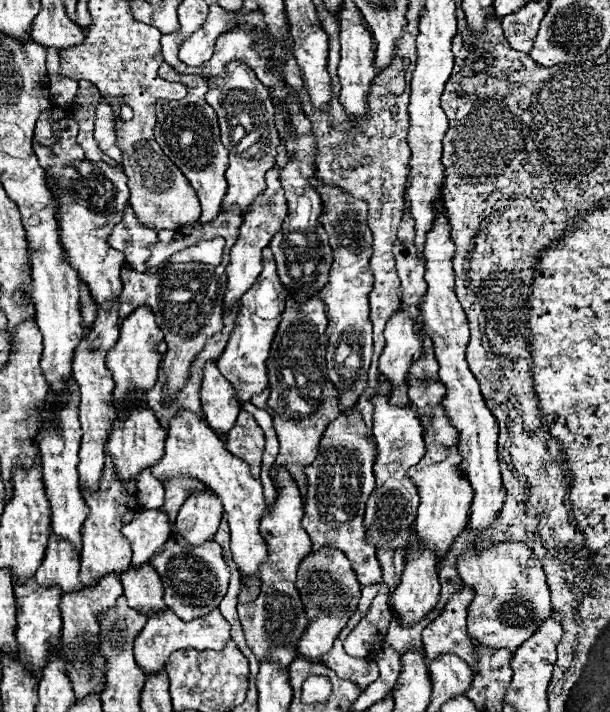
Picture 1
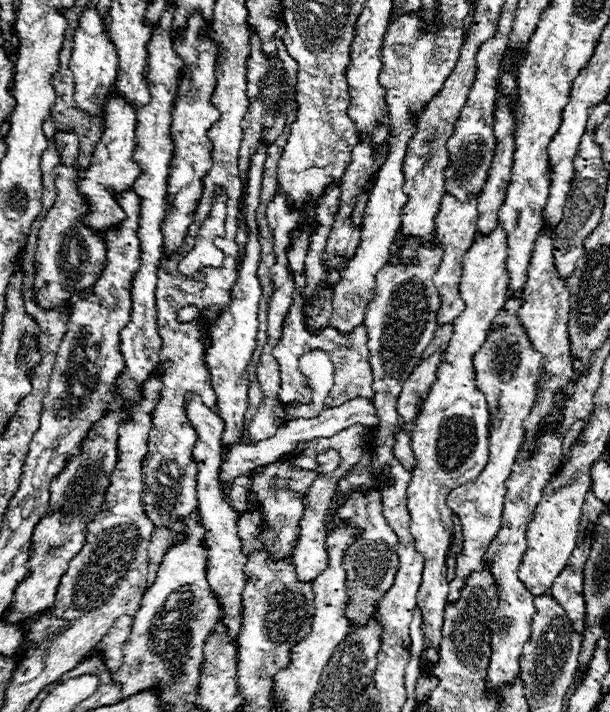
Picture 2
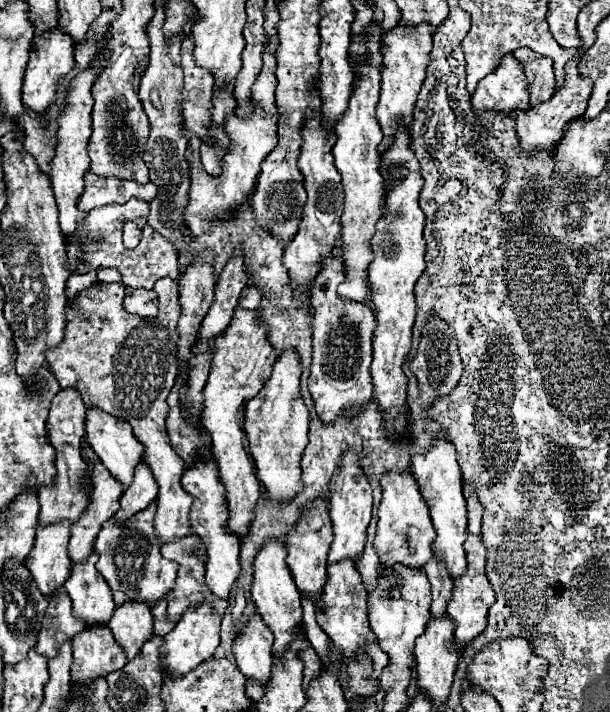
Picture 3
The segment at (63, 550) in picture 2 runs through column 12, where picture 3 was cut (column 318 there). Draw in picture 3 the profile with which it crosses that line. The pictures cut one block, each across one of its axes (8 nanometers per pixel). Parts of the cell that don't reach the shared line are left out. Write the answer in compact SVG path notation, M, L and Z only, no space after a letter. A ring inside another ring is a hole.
M346 558L334 564L328 564L328 580L322 588L320 598L316 600L316 622L322 626L322 630L332 638L332 642L336 642L338 648L342 648L346 658L352 658L354 652L364 646L368 656L374 662L374 672L372 672L372 680L376 680L380 676L380 672L384 670L384 666L388 666L388 656L378 648L378 638L376 634L370 630L368 624L368 616L366 616L366 606L368 606L368 592L362 584L360 572L356 570L356 564Z

